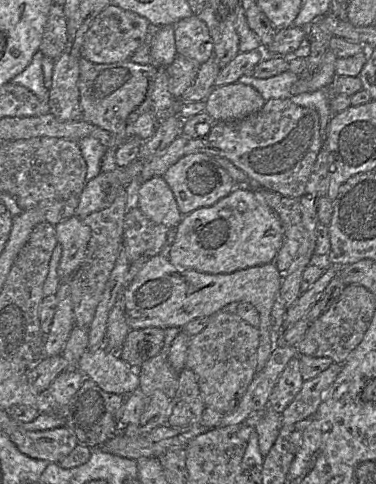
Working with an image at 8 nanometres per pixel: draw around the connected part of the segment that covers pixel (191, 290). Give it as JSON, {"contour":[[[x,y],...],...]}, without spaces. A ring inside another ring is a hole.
{"contour":[[[166,255],[148,259],[127,288],[124,288],[125,320],[130,329],[147,327],[182,329],[198,317],[210,317],[232,302],[249,302],[260,315],[260,342],[256,372],[266,365],[277,346],[277,333],[271,327],[271,310],[283,279],[274,263],[249,267],[232,273],[210,274],[174,265]]]}

